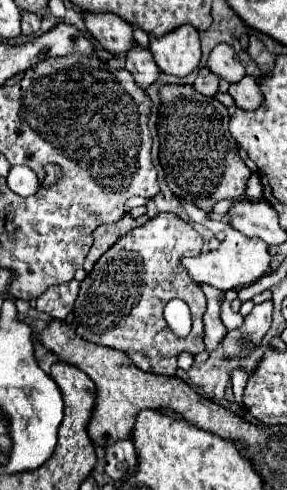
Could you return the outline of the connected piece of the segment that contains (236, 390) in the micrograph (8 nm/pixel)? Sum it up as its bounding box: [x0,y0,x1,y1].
[231,368,249,404]

